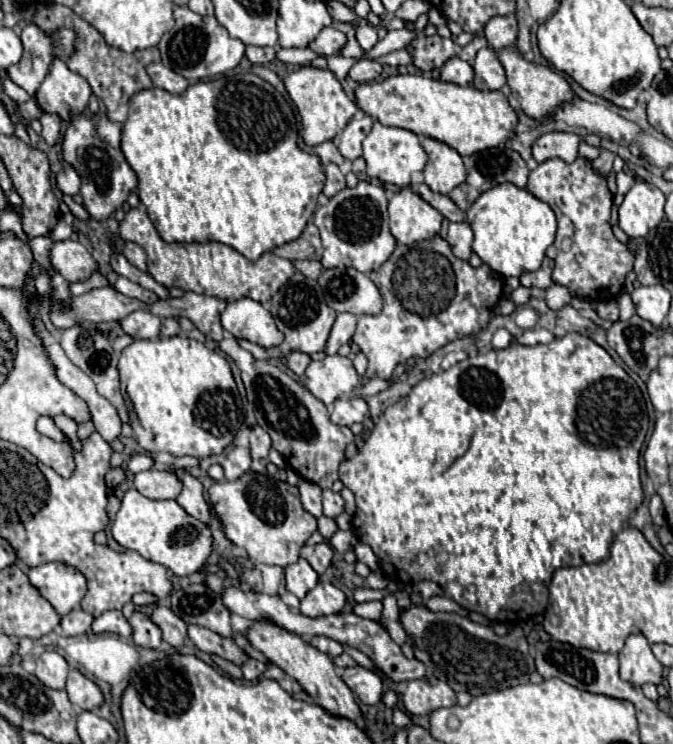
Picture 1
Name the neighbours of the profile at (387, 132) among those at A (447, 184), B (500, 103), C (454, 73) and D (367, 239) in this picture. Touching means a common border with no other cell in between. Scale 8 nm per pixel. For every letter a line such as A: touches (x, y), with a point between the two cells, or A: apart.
A: touches (424, 151)
B: touches (396, 127)
C: apart
D: touches (378, 182)

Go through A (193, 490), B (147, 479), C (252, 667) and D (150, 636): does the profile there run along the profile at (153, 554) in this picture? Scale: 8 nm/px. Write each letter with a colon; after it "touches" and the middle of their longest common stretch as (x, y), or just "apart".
A: touches (190, 513)
B: touches (149, 497)
C: apart
D: apart

